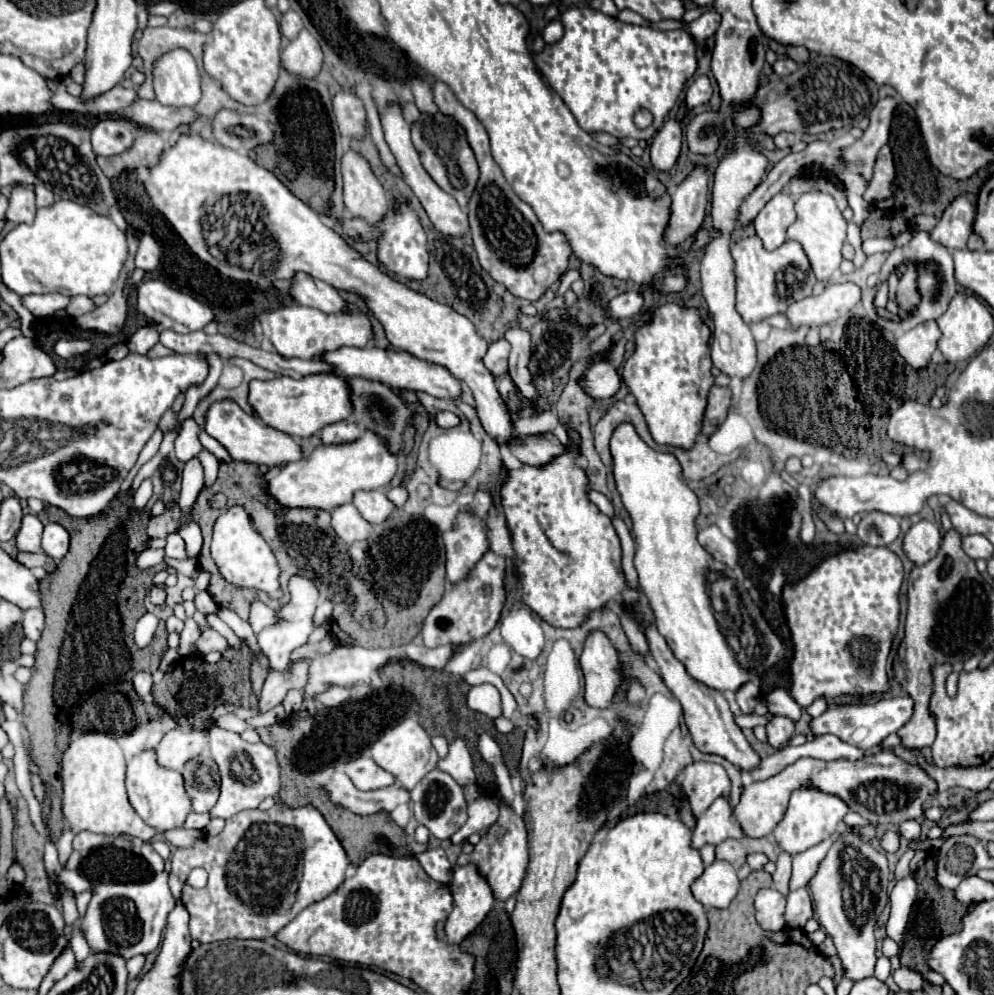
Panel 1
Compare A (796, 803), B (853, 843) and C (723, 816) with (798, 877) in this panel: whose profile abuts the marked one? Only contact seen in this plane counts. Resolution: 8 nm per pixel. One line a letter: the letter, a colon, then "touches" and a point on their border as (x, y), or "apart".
A: touches (816, 844)
B: touches (823, 858)
C: apart

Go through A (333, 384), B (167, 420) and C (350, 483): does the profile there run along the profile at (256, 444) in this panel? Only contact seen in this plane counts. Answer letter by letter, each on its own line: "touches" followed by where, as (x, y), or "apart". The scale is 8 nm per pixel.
A: touches (275, 427)
B: apart
C: touches (287, 463)

